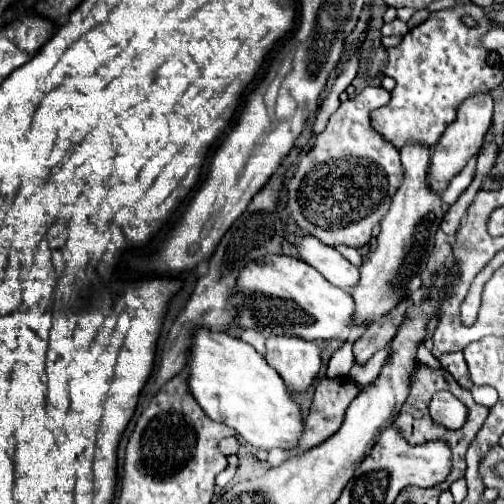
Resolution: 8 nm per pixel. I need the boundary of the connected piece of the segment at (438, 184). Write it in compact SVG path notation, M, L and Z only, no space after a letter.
M476 93L470 99L462 101L462 105L458 107L458 117L454 123L450 123L444 131L444 135L440 137L440 141L434 145L434 153L432 153L432 163L428 169L428 177L430 177L430 187L436 193L442 193L444 185L452 181L454 175L458 175L464 165L468 163L468 159L480 151L484 137L490 129L492 123L492 113L494 113L494 99L490 93Z

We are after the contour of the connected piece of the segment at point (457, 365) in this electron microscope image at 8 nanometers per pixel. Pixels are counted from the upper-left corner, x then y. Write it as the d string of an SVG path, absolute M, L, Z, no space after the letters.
M446 353L440 357L440 365L452 373L452 377L464 387L464 389L472 389L472 381L470 381L470 375L468 375L468 367L466 367L466 361L462 357L462 353Z

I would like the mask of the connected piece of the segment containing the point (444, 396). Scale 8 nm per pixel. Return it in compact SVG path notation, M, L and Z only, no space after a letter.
M438 391L430 401L432 421L452 431L458 431L462 423L466 423L466 411L466 405L456 399L450 391Z

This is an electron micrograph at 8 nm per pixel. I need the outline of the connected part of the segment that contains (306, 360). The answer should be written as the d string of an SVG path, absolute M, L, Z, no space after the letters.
M268 337L264 359L278 371L290 393L306 393L320 371L320 349L298 337Z

